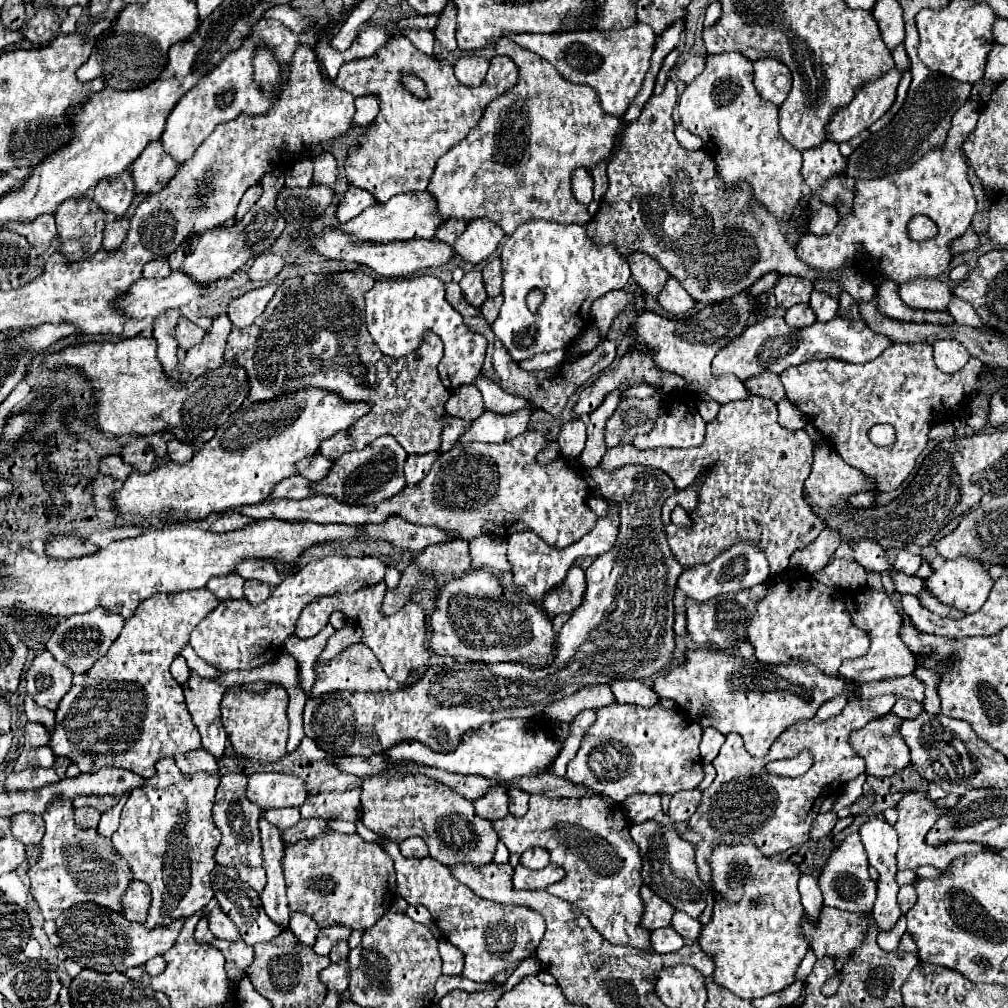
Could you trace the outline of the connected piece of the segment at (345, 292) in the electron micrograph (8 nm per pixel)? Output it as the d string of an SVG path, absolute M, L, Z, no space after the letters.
M362 270L356 272L340 272L340 274L306 274L284 280L284 284L276 290L272 302L266 306L264 314L254 320L248 328L234 328L228 336L226 344L226 362L242 364L250 376L250 394L248 400L260 402L266 398L274 398L286 394L288 390L322 386L338 392L344 400L370 402L370 412L356 420L348 430L338 432L338 458L352 450L364 450L376 438L390 434L398 440L398 444L408 454L428 454L440 450L442 436L442 418L448 416L444 410L446 400L450 398L450 390L446 390L438 378L438 362L442 360L444 348L436 334L428 334L424 346L416 350L416 354L408 354L406 358L392 360L384 356L374 344L370 332L366 332L364 324L364 294L372 288L372 276Z

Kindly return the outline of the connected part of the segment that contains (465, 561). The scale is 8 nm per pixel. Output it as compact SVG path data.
M456 538L456 540L450 540L450 542L446 542L446 544L428 546L428 548L426 548L422 554L418 554L418 556L414 558L414 562L404 570L398 588L386 592L384 604L382 604L380 612L386 614L386 616L390 616L390 614L394 614L396 610L400 610L400 608L410 600L412 592L424 582L426 576L438 576L438 574L442 574L442 576L462 576L462 574L466 574L466 572L470 572L470 570L472 570L472 560L470 560L470 550L468 550L468 542L466 542L466 540L458 540L458 538Z

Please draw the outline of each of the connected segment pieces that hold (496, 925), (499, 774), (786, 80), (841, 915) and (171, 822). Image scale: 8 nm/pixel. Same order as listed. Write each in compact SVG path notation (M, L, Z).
M360 820L356 822L356 834L366 842L374 842L382 846L382 850L386 850L394 858L394 868L396 868L396 878L398 878L396 894L412 906L422 904L428 908L444 940L452 942L466 956L466 966L462 974L464 978L474 980L474 982L490 982L494 974L534 954L546 930L546 922L538 912L526 906L500 904L500 902L492 902L492 900L476 896L468 886L460 884L450 874L448 866L436 862L430 856L404 858L396 842L368 830Z
M500 720L490 726L488 732L484 730L474 730L466 736L462 736L458 748L454 752L434 752L428 746L416 742L416 740L404 740L398 742L396 746L388 748L384 756L392 764L406 764L414 762L420 766L430 766L446 772L456 772L456 774L480 774L484 778L492 778L494 782L510 782L512 778L528 776L528 774L540 774L546 768L550 768L550 762L558 754L558 744L548 738L538 728L532 728L528 720Z
M762 58L754 62L754 86L764 100L780 106L790 92L792 74L780 60Z
M824 906L820 922L810 924L808 918L804 918L804 936L818 958L834 956L836 964L842 966L842 962L848 960L848 954L860 946L860 938L864 938L864 922L868 922L868 918L872 918L872 914L840 912Z
M168 756L156 762L156 774L142 788L132 790L124 804L122 822L112 836L112 844L130 864L134 878L146 882L152 890L152 906L144 922L150 930L192 916L214 896L210 872L216 866L214 854L220 844L220 830L214 826L212 806L218 782L220 774L182 774L174 758Z

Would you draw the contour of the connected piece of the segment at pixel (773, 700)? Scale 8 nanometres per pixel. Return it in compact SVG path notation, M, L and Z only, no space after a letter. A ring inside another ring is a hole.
M686 648L684 662L654 678L652 690L658 698L674 700L702 728L716 728L722 734L736 732L742 736L746 750L762 758L772 742L788 726L800 720L814 718L818 708L842 694L846 680L840 676L822 674L812 662L792 660L788 664L766 666L756 658L742 658L724 650Z

